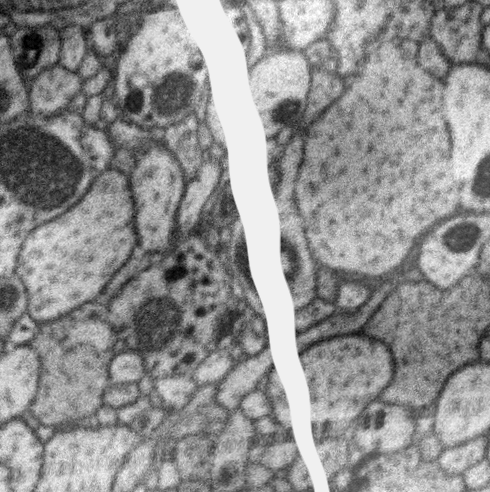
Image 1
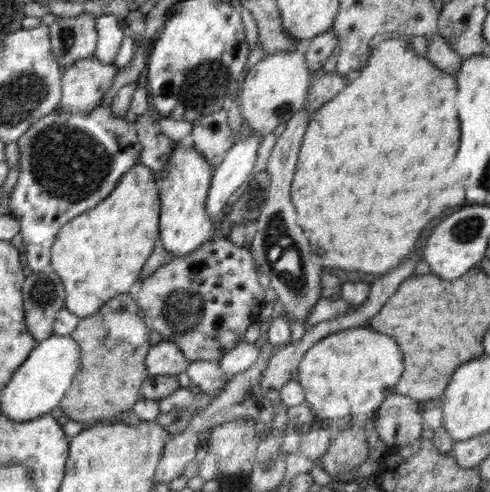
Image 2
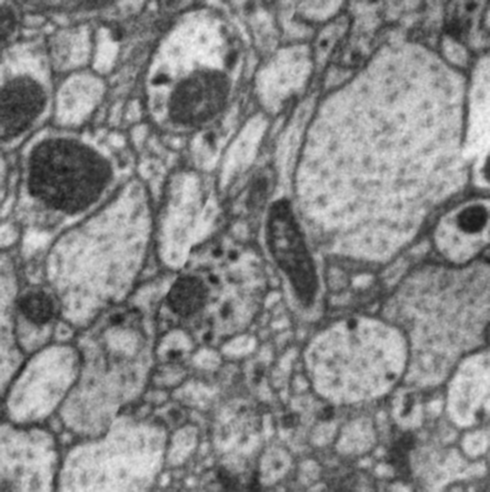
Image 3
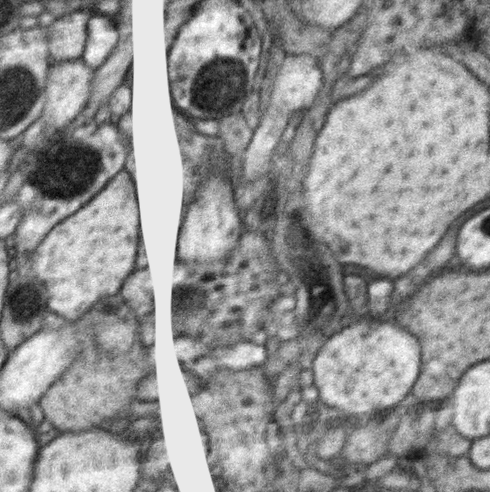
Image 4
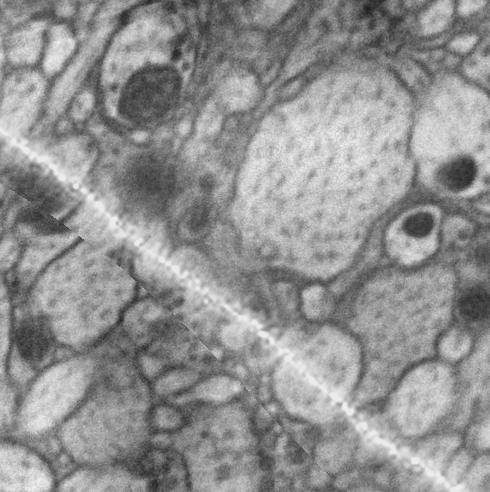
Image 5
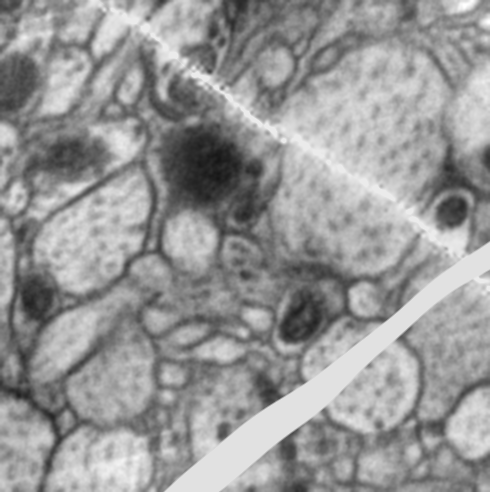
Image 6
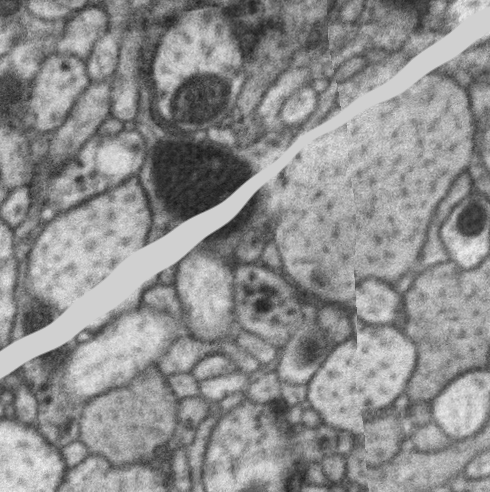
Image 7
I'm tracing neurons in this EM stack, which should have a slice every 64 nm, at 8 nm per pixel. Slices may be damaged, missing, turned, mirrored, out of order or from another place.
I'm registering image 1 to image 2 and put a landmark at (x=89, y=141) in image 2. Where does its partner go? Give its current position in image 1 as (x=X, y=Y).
(x=59, y=148)

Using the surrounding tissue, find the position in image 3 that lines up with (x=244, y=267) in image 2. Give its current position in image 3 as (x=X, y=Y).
(x=249, y=256)

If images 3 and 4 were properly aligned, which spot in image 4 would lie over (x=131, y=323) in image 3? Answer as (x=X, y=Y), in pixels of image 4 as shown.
(x=126, y=313)

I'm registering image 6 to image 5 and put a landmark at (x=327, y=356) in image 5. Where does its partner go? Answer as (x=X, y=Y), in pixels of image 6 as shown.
(x=385, y=370)

